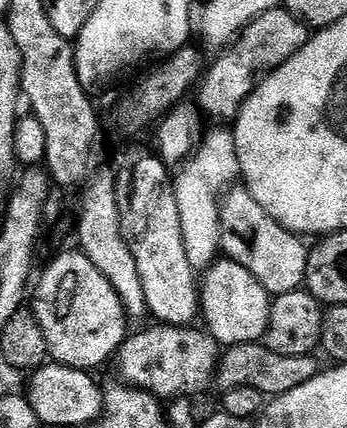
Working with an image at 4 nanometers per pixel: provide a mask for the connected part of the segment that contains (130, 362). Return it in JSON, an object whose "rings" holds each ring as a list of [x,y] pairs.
{"rings":[[[154,326],[145,332],[132,331],[117,353],[119,376],[124,385],[140,392],[150,392],[156,398],[187,398],[199,392],[215,379],[221,346],[206,331],[193,326],[172,328]]]}

